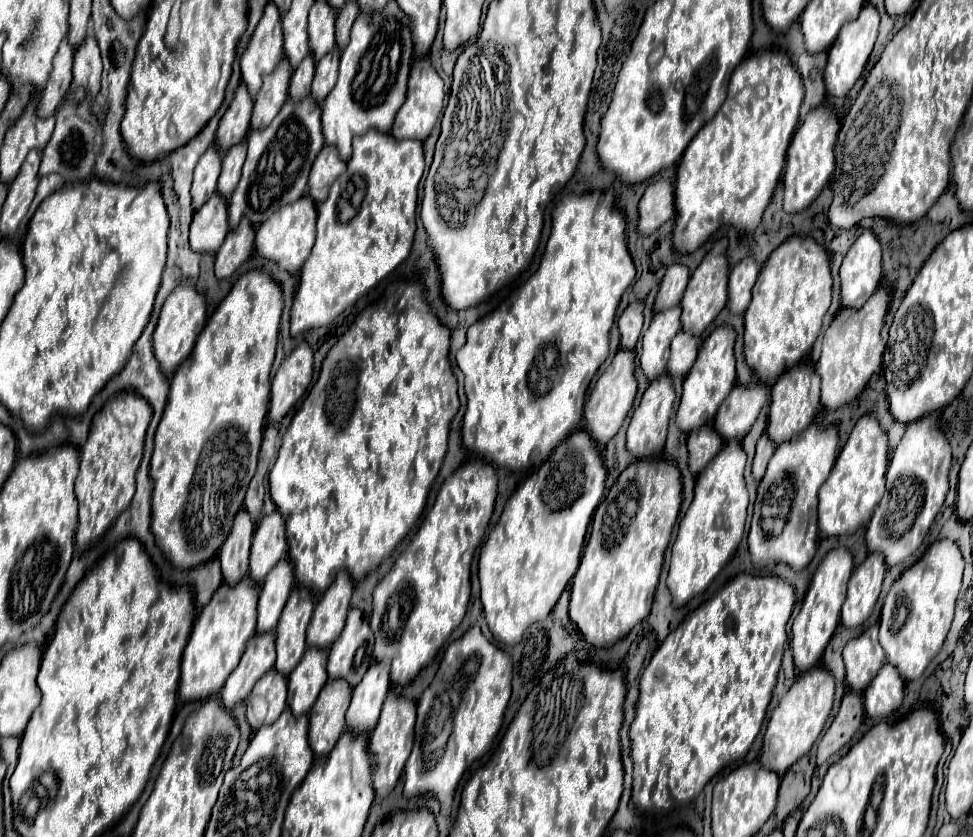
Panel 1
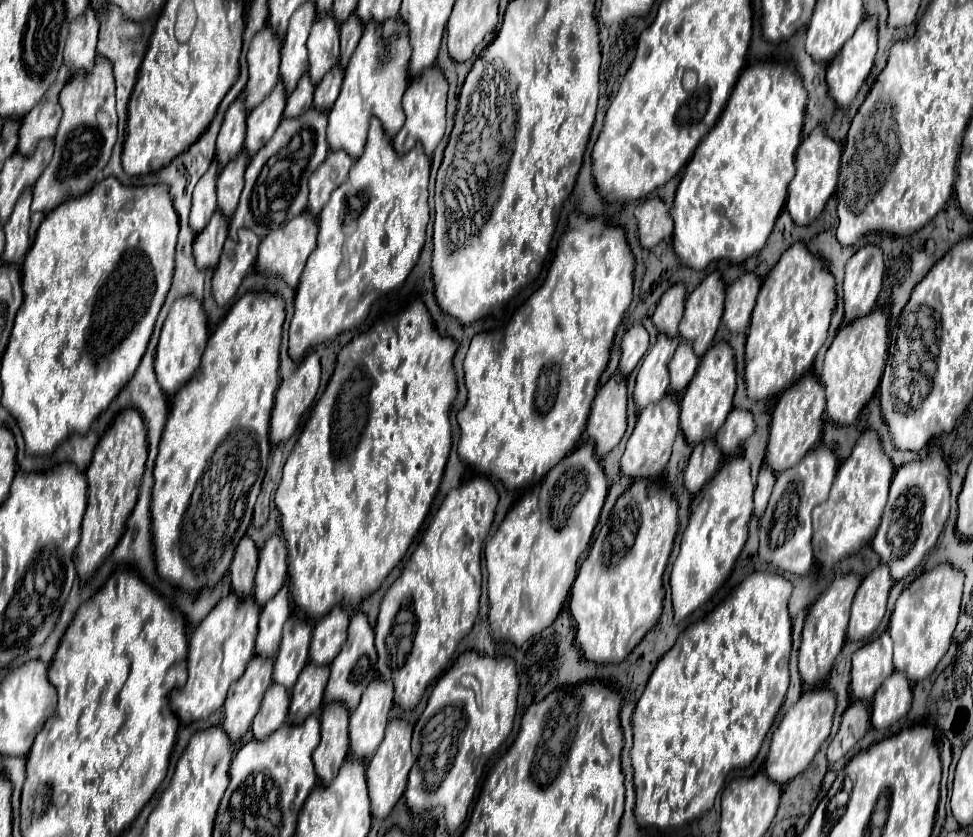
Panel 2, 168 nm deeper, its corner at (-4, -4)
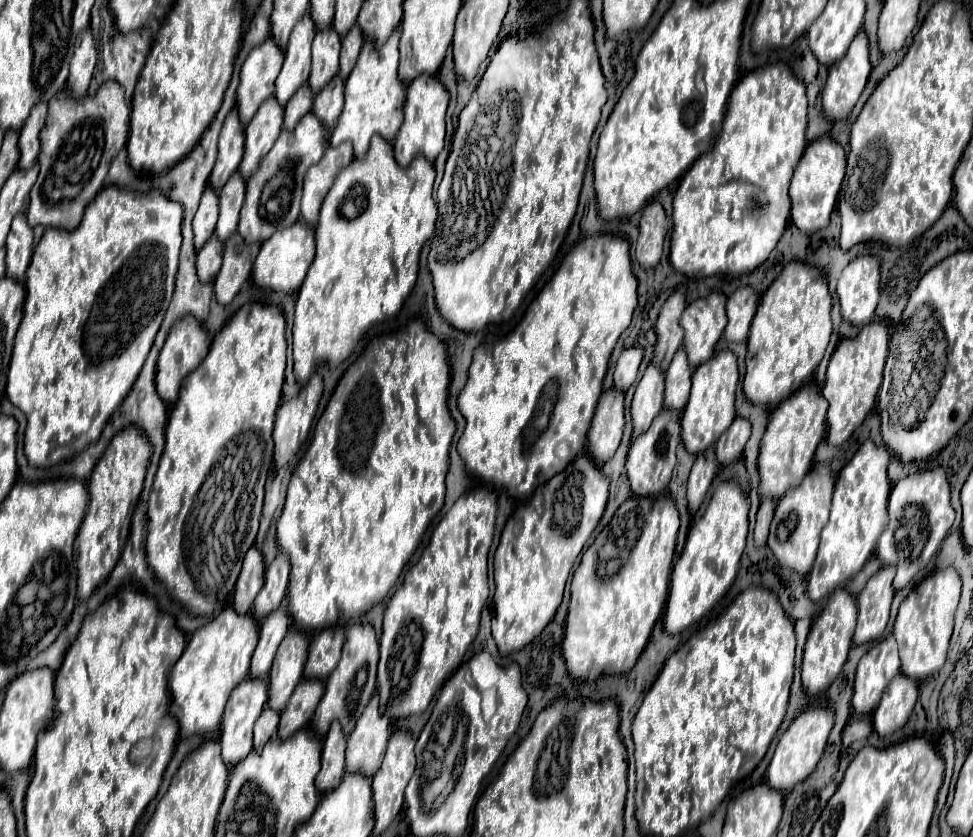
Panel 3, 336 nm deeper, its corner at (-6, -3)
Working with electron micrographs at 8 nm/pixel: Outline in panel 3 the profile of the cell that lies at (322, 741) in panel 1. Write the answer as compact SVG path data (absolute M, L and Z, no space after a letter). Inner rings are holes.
M334 720L322 748L322 770L316 776L316 788L320 792L334 790L344 776L344 752L346 752L346 734L340 728L340 722Z

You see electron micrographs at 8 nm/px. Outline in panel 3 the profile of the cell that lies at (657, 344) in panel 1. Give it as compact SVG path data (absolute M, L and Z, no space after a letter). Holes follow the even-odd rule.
M648 364L632 398L632 422L634 422L632 438L642 434L662 408L664 408L664 372L656 364Z

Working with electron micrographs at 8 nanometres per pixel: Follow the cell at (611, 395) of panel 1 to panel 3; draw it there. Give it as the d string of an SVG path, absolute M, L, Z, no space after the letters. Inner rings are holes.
M616 388L604 390L588 432L588 452L602 466L618 448L624 432L624 394Z

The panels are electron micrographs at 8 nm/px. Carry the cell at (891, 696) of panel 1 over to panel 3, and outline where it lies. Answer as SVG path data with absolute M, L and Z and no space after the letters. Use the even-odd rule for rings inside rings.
M898 674L894 680L890 680L890 684L886 686L882 700L878 704L878 708L872 714L872 724L874 730L880 736L888 736L894 730L902 728L910 716L910 712L914 710L918 698L918 684L916 680Z

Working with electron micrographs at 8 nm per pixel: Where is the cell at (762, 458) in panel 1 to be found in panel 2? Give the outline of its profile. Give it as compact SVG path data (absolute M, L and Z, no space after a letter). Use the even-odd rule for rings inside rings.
M762 465L760 475L758 475L758 485L754 489L754 515L758 519L764 515L764 509L772 495L772 489L774 489L774 481L776 481L776 475L772 473L772 469Z

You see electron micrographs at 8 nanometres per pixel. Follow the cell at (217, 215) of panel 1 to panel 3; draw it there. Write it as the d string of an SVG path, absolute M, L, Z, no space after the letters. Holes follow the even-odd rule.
M210 236L208 242L198 250L196 260L198 278L202 282L210 282L218 274L220 266L222 266L222 242L218 240L218 236Z

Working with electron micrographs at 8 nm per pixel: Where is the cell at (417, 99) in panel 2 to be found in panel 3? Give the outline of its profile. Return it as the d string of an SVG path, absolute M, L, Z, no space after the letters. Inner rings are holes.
M418 76L408 86L404 124L394 140L394 152L400 166L408 166L410 160L418 154L426 156L430 162L436 160L436 156L444 148L444 116L446 116L448 102L450 102L450 94L438 76Z

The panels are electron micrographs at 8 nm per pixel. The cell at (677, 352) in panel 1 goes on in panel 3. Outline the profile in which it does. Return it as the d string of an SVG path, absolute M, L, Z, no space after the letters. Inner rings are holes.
M678 348L668 370L666 370L666 392L664 406L670 410L682 410L690 394L690 378L694 368L688 362L686 350Z

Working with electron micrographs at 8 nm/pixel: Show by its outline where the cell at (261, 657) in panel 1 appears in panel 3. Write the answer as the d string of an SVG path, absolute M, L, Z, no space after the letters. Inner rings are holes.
M246 678L230 694L230 700L224 710L222 734L220 734L222 758L226 764L230 764L230 766L238 764L238 760L244 760L244 756L252 750L252 726L254 726L256 718L260 716L262 708L266 706L266 702L268 702L268 684L258 678Z

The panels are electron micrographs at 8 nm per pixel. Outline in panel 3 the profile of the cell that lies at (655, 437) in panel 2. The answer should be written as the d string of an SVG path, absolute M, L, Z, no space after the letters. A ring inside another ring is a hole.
M664 408L654 418L650 428L632 442L630 452L628 452L626 472L628 472L632 492L636 496L658 496L660 492L666 490L670 476L672 476L672 470L676 466L678 444L680 444L680 412Z

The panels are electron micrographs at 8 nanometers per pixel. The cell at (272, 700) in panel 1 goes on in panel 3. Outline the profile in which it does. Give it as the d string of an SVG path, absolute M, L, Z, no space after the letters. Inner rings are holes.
M264 706L260 718L254 724L254 750L262 748L262 744L266 744L266 740L274 736L274 732L278 730L278 722L280 722L280 712L272 710L270 706Z

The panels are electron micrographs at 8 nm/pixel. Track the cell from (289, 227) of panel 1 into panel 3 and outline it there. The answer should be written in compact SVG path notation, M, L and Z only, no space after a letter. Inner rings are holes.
M298 220L290 228L284 228L282 232L274 232L274 236L270 236L262 244L258 258L254 262L252 278L254 284L260 288L296 292L312 262L314 262L314 228L310 224L304 224L304 220Z

